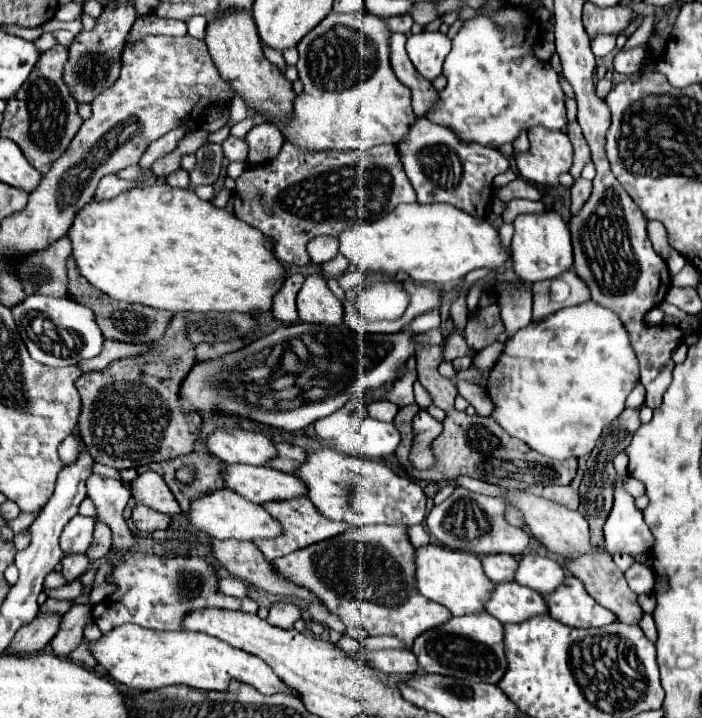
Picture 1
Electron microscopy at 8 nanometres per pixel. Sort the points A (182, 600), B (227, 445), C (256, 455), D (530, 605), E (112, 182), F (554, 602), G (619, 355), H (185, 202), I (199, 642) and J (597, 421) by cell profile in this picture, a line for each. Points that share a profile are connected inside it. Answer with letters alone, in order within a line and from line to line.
A
B C
D
E
F
G J
H
I

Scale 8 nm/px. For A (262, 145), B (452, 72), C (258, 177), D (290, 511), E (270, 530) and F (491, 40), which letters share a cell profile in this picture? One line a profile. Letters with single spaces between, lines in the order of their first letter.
A
B F
C
D
E

